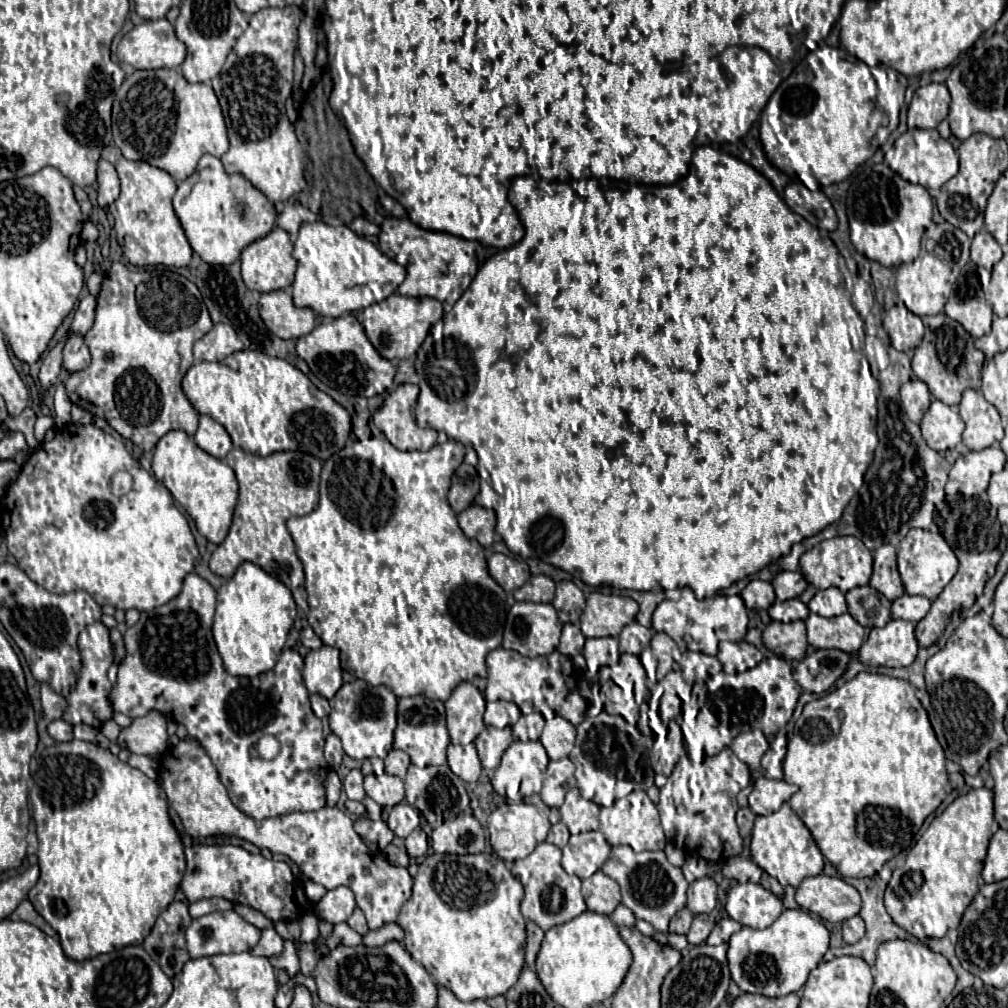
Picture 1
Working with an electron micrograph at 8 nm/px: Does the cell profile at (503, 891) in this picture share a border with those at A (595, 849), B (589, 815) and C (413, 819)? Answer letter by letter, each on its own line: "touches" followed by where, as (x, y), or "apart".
A: apart
B: apart
C: apart

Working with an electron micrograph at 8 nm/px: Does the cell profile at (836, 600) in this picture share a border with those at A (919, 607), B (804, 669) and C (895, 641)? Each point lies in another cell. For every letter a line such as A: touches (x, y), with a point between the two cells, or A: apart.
A: apart
B: apart
C: apart

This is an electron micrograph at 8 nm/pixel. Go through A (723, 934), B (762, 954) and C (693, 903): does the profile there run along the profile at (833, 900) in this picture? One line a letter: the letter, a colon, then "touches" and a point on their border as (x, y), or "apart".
A: apart
B: touches (814, 915)
C: apart

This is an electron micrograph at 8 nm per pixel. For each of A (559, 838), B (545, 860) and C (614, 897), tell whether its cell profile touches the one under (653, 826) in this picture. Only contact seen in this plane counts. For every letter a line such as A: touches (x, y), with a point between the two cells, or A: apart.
A: apart
B: apart
C: apart

